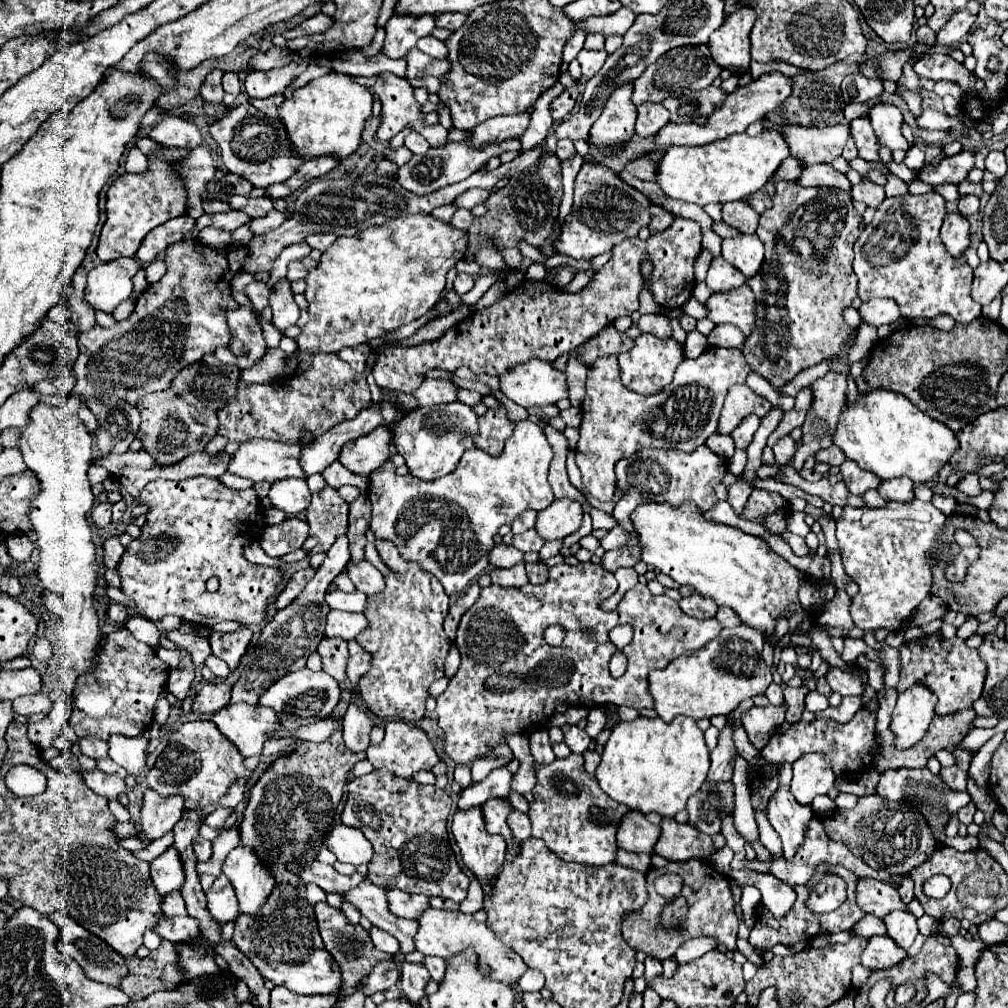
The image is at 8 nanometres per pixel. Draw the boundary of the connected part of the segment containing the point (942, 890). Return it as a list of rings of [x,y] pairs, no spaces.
[[[933,875],[923,883],[923,893],[933,899],[941,899],[951,887],[951,881],[945,875]]]

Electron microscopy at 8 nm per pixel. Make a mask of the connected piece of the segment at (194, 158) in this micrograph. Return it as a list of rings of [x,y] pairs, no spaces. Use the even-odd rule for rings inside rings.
[[[203,145],[193,149],[183,163],[177,163],[177,173],[183,179],[189,193],[189,213],[187,213],[189,217],[199,219],[203,215],[201,193],[205,191],[207,183],[213,179],[215,171],[217,167],[213,163],[213,157],[209,149],[205,149]]]

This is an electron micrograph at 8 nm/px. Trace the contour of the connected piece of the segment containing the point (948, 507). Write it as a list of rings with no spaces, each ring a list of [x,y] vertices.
[[[934,494],[932,497],[932,504],[947,516],[953,513],[953,508],[955,505],[952,505],[952,501],[953,498],[950,495],[945,496]]]

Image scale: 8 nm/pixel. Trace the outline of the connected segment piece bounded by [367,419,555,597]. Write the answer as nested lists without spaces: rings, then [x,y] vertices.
[[[531,419],[519,421],[513,437],[507,441],[503,455],[491,457],[485,451],[469,449],[463,453],[455,471],[439,477],[435,481],[423,481],[411,474],[395,475],[396,467],[391,459],[387,459],[381,467],[369,475],[367,497],[371,501],[371,531],[377,539],[387,539],[399,547],[403,559],[417,561],[435,575],[449,597],[459,597],[487,569],[487,551],[493,547],[493,535],[501,525],[513,523],[513,519],[531,509],[537,512],[553,503],[553,491],[547,483],[547,471],[551,461],[551,445],[547,443],[539,425]]]

